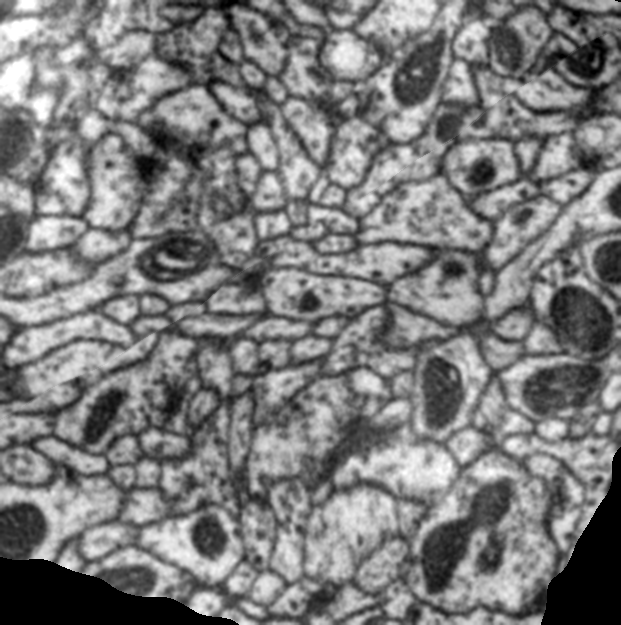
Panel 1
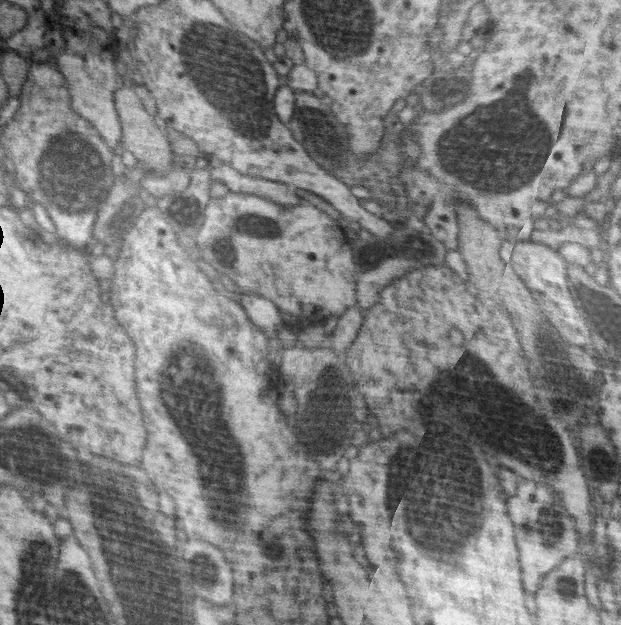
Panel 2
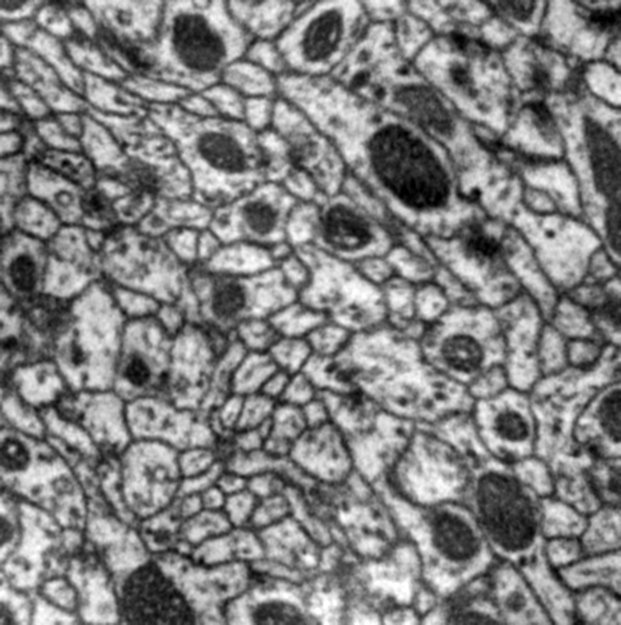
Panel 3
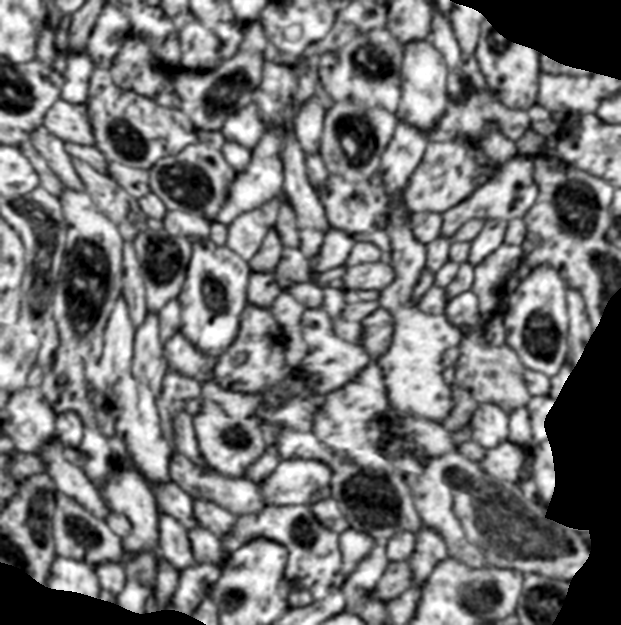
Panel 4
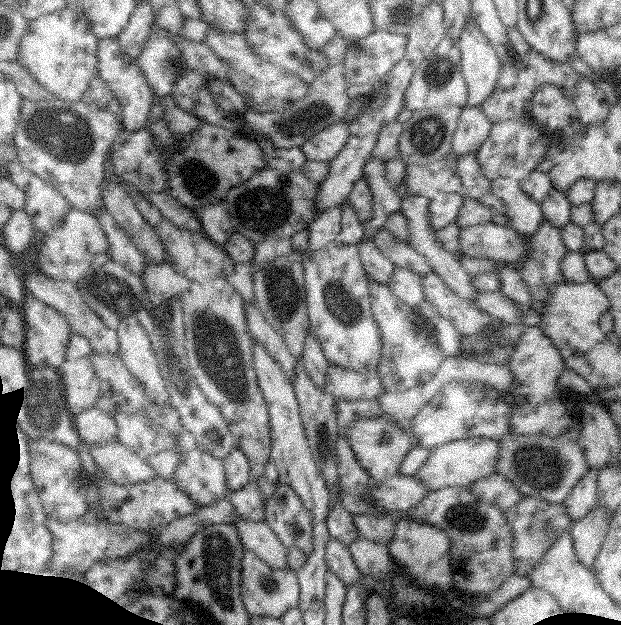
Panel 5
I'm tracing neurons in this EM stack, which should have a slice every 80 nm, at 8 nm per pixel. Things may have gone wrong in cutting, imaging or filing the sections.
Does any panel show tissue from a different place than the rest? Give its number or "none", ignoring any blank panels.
2

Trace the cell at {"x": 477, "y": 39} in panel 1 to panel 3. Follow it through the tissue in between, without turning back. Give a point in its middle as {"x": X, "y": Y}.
{"x": 402, "y": 623}

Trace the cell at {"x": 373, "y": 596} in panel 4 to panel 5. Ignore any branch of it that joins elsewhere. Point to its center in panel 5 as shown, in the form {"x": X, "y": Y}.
{"x": 589, "y": 534}

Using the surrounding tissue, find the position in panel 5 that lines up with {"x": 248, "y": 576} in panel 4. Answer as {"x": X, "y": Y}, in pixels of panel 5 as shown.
{"x": 405, "y": 572}

